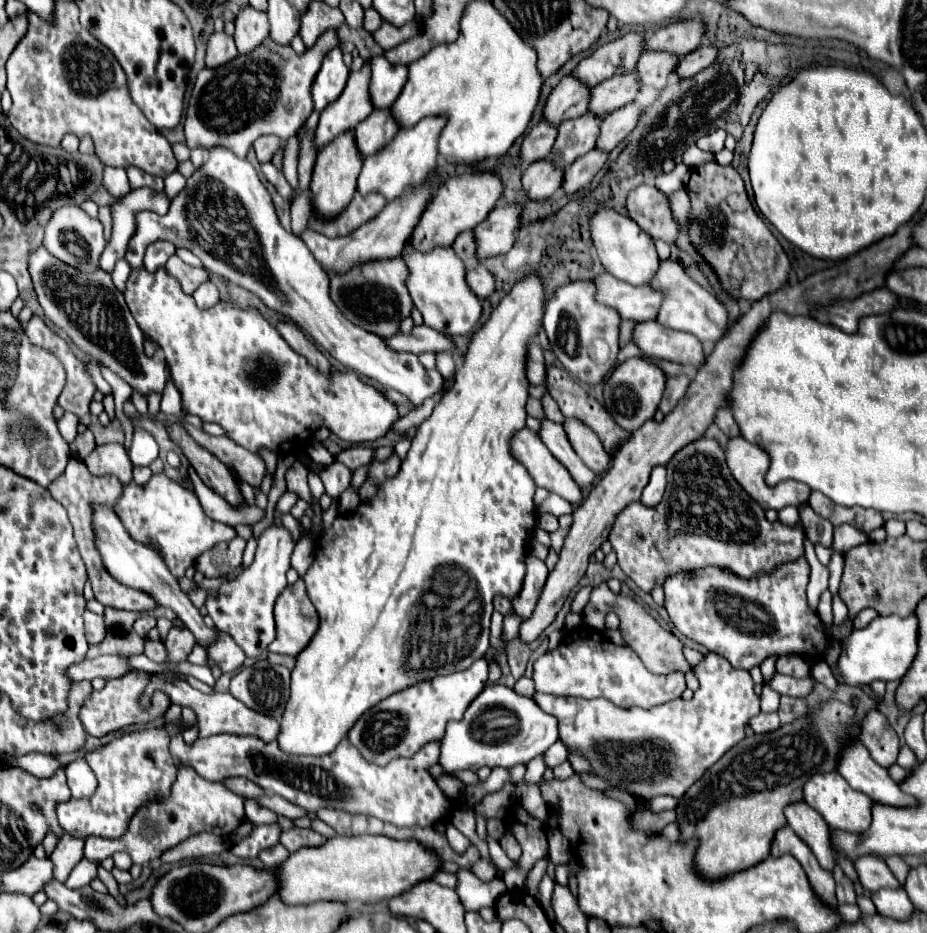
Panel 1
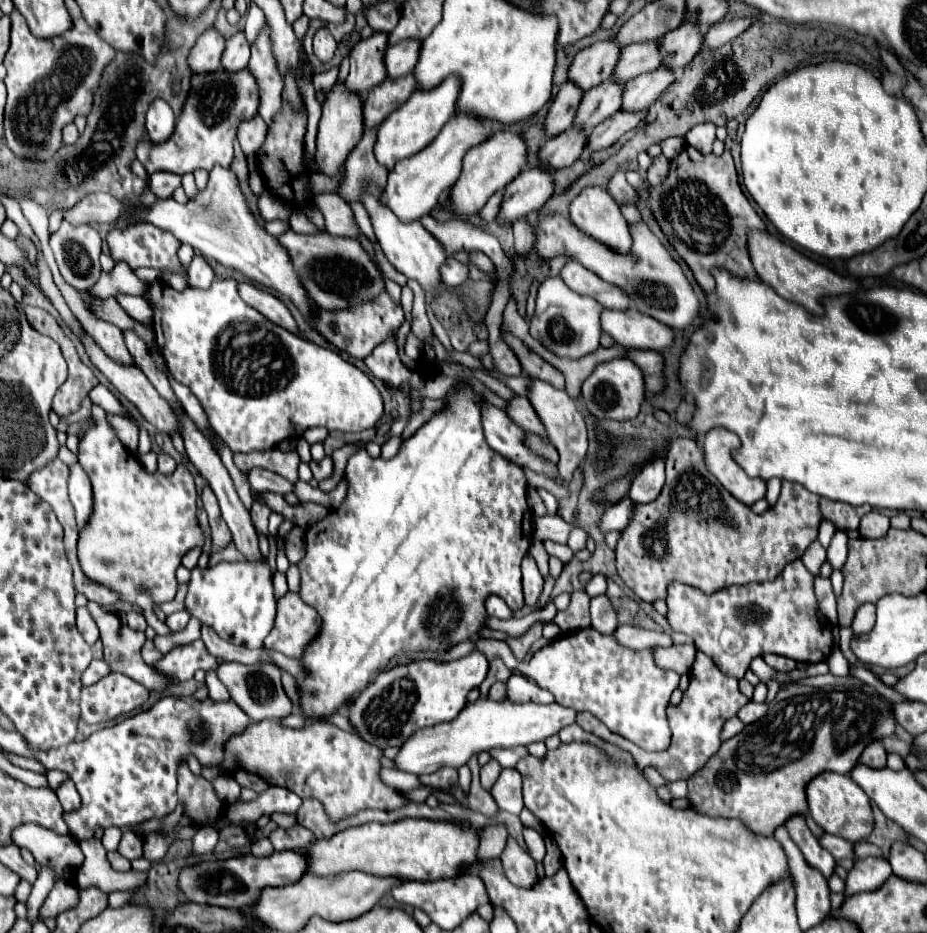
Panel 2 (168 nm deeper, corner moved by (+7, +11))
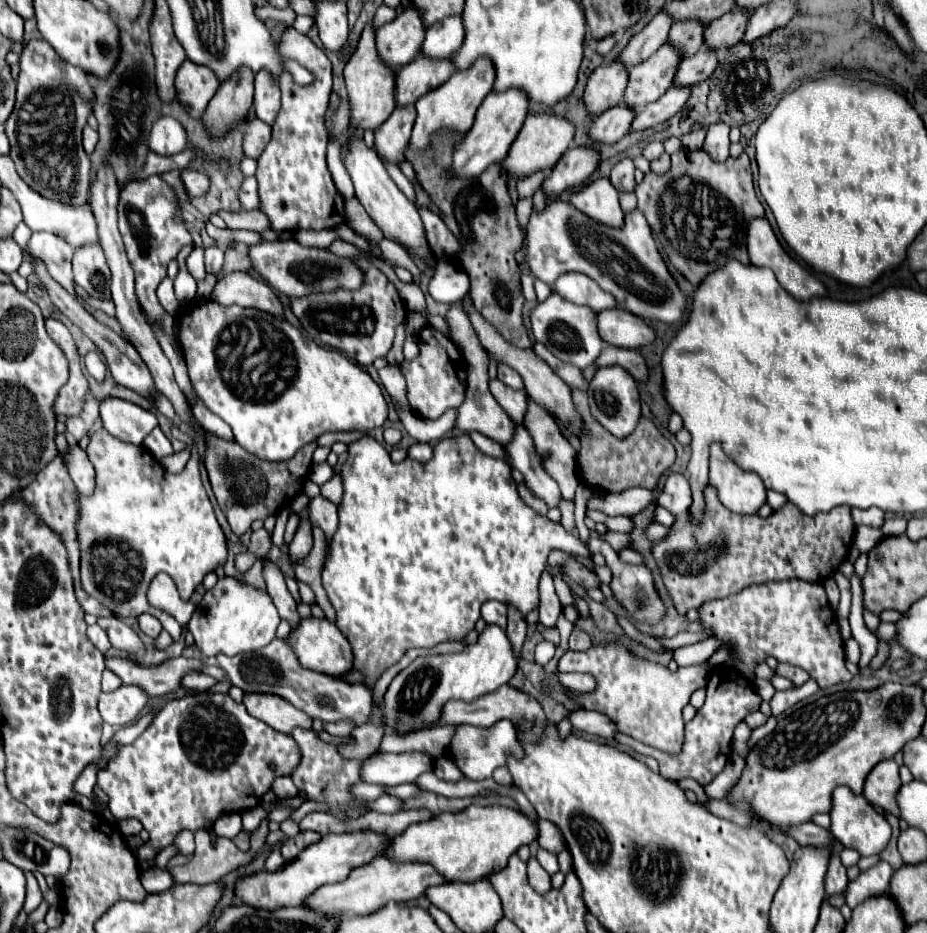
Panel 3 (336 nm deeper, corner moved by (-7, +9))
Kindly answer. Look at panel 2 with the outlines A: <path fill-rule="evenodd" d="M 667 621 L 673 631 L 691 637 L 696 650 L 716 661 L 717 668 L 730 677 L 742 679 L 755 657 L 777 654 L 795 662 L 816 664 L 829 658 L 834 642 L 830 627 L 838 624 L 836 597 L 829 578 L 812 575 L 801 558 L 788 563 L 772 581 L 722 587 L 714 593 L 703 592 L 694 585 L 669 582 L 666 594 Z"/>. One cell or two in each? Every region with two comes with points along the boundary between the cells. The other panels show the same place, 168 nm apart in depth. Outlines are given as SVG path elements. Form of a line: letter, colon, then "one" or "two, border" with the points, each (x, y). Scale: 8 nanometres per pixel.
A: two, border (816, 576), (813, 580), (812, 588), (817, 601), (817, 607), (830, 626)

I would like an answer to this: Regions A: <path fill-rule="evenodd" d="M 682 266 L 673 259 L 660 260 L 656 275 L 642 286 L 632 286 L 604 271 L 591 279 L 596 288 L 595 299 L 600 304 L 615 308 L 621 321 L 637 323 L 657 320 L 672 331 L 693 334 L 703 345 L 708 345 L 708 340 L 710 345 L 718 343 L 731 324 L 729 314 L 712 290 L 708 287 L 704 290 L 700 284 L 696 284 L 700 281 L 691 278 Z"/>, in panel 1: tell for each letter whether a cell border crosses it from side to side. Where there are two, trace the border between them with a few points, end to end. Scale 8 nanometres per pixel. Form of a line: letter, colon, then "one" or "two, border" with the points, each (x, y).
A: two, border (646, 285), (657, 290), (662, 296), (655, 319)

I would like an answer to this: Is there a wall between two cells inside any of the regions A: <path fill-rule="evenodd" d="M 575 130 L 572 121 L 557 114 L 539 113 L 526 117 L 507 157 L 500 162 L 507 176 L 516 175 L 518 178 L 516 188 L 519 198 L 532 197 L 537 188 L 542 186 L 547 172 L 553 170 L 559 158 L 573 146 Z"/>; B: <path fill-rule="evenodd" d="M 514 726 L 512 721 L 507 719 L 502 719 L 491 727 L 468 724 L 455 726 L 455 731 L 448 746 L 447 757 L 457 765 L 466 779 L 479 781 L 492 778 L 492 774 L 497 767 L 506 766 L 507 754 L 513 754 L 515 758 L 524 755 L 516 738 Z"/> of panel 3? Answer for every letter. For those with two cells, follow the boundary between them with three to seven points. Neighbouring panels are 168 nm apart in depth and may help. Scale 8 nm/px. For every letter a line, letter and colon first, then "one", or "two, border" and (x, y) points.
A: two, border (546, 172), (535, 170), (518, 178)
B: one

